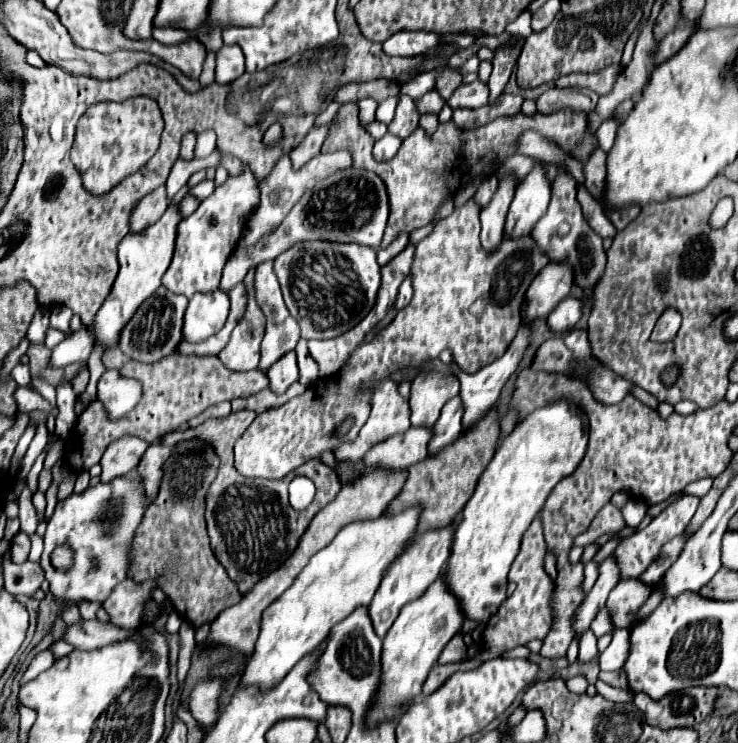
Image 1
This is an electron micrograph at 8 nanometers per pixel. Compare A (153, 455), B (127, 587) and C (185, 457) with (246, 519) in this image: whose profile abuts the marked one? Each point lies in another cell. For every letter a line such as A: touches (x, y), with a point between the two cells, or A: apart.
A: touches (165, 443)
B: apart
C: touches (205, 508)

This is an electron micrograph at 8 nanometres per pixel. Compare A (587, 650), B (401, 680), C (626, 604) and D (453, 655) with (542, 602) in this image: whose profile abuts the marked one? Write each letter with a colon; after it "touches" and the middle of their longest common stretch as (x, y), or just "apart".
A: apart
B: touches (424, 680)
C: apart
D: touches (451, 663)

